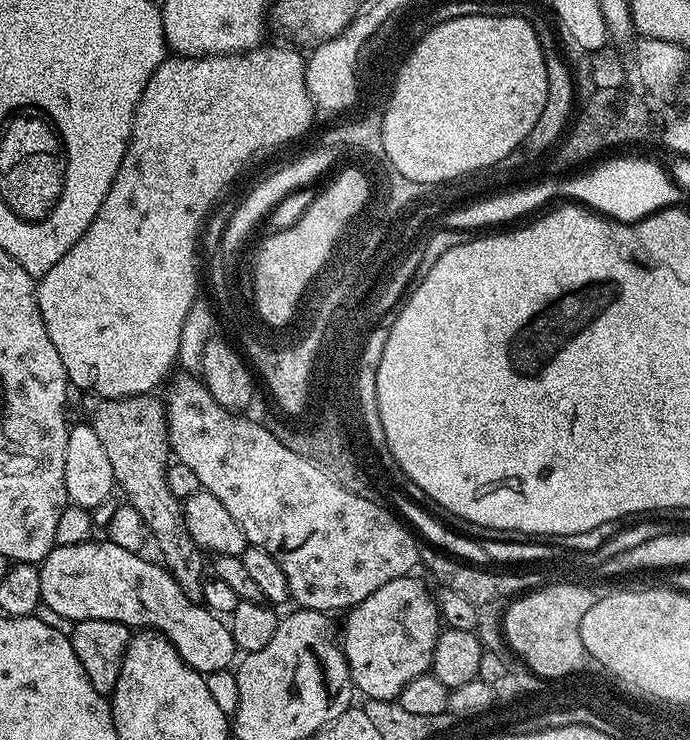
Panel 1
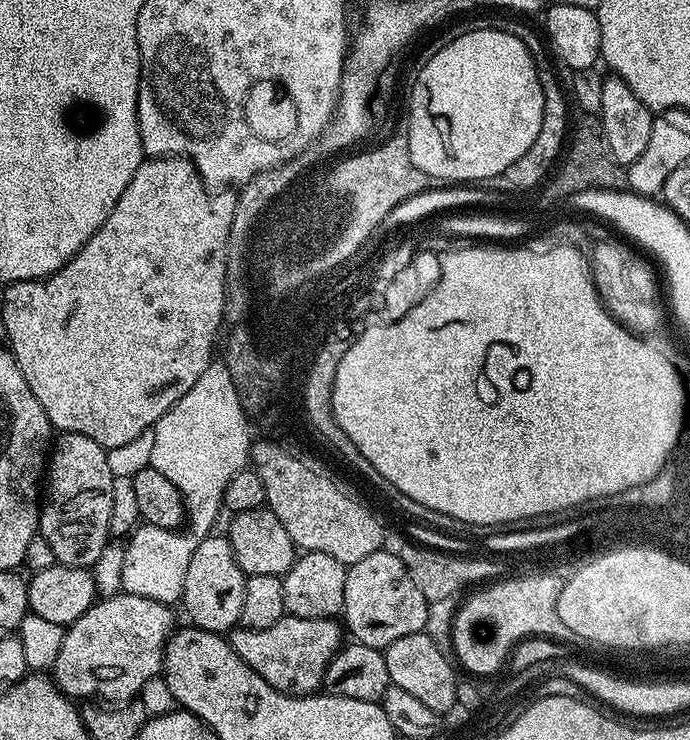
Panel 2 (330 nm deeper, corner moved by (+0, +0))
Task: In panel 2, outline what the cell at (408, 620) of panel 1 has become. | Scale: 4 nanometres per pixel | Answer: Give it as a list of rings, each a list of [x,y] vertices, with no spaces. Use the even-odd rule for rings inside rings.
[[[285,614],[266,630],[237,626],[227,633],[226,639],[234,654],[238,654],[254,674],[266,678],[274,690],[286,696],[310,696],[321,691],[326,666],[342,647],[342,628],[336,623],[335,619],[294,618]]]

